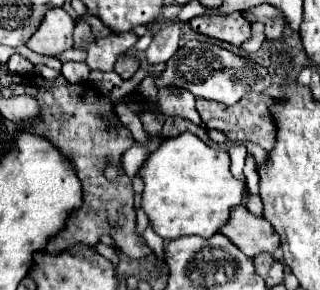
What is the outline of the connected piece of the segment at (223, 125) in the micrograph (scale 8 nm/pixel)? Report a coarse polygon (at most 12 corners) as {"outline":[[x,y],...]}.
{"outline":[[265,93],[233,107],[197,99],[209,129],[235,143],[275,145],[275,123]]}

